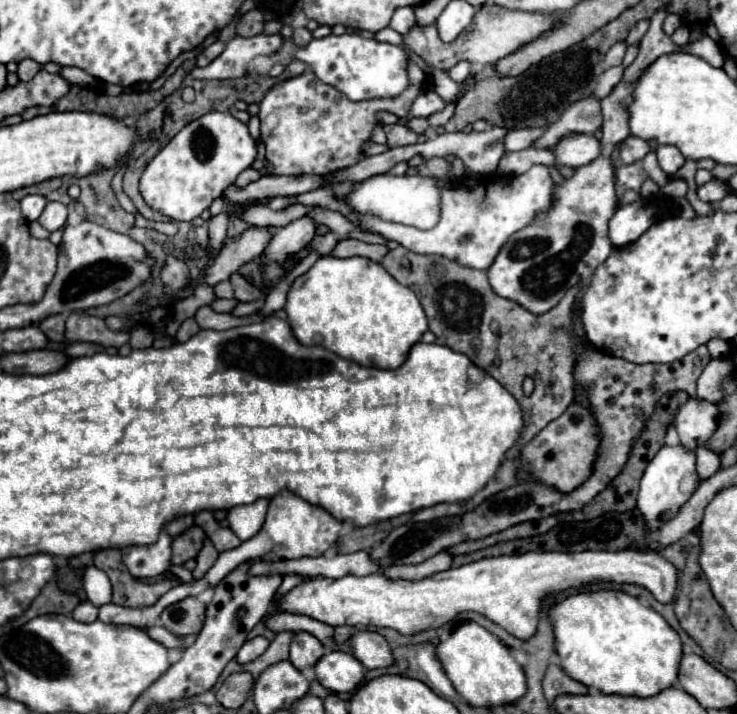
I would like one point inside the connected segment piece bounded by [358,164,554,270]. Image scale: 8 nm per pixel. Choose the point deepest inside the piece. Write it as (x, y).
(475, 223)

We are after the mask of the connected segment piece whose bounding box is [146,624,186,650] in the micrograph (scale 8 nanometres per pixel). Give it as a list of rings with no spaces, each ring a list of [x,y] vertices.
[[[156,624],[154,628],[150,628],[150,630],[146,630],[148,634],[150,634],[150,638],[154,638],[156,642],[160,642],[162,646],[166,646],[168,650],[176,650],[176,648],[180,648],[180,650],[184,650],[186,646],[184,646],[184,640],[180,640],[180,638],[176,638],[174,634],[170,634],[164,626],[160,626],[160,624]]]

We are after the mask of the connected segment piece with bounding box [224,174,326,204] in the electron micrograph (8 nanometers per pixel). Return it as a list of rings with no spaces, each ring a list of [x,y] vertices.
[[[262,176],[260,180],[252,182],[244,190],[238,190],[234,186],[228,186],[224,190],[224,196],[230,198],[230,202],[250,202],[260,198],[274,198],[274,196],[294,196],[302,192],[316,190],[326,184],[324,176]]]

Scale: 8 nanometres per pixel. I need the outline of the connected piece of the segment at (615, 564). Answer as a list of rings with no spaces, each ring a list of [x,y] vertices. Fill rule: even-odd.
[[[632,548],[608,552],[608,550],[586,550],[578,554],[562,554],[562,552],[526,552],[520,556],[500,556],[500,558],[484,558],[480,562],[472,562],[460,568],[450,568],[438,572],[430,578],[418,582],[402,582],[402,580],[388,580],[382,574],[368,574],[368,576],[344,576],[338,580],[316,578],[298,584],[286,596],[280,598],[278,608],[284,612],[306,614],[330,626],[378,626],[378,628],[392,628],[402,636],[414,636],[426,632],[430,628],[442,628],[450,620],[454,620],[462,612],[478,612],[492,620],[494,624],[502,626],[506,632],[520,640],[528,640],[536,634],[538,618],[542,600],[550,594],[564,592],[568,588],[582,588],[594,582],[616,582],[616,584],[636,584],[646,588],[658,602],[670,604],[674,600],[678,570],[658,552],[638,552]]]

